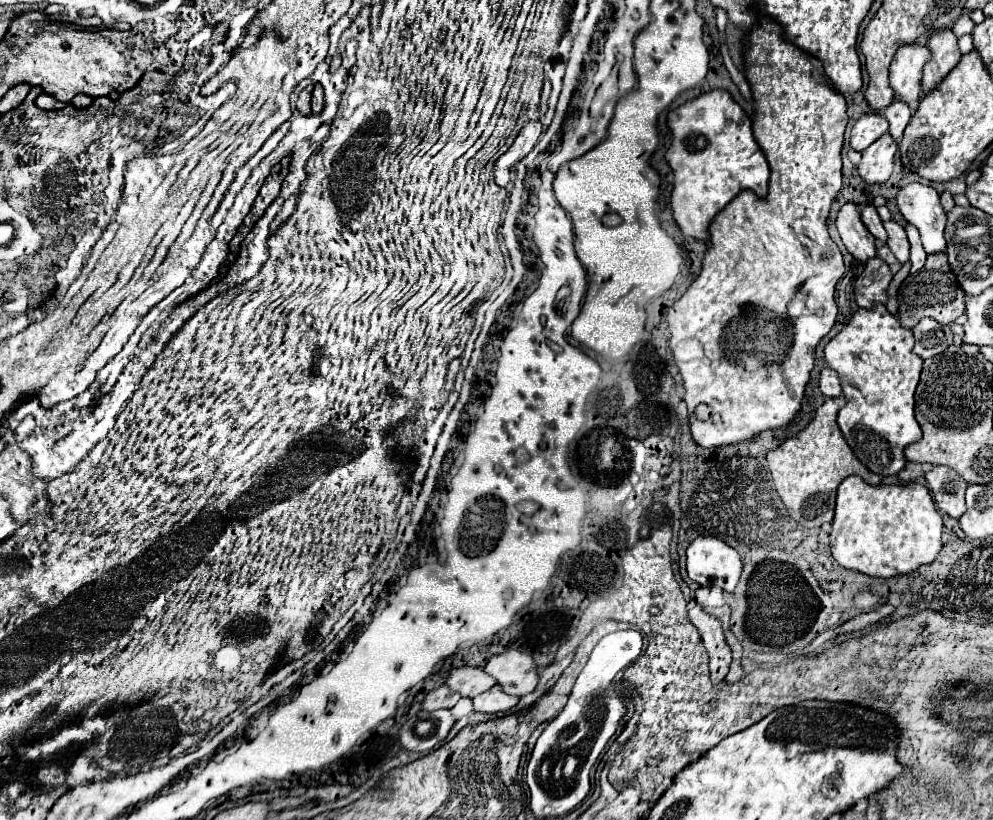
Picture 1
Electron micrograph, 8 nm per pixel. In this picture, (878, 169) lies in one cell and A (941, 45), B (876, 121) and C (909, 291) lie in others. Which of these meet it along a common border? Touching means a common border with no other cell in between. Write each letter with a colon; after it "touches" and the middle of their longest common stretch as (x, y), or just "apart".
A: apart
B: touches (874, 140)
C: apart

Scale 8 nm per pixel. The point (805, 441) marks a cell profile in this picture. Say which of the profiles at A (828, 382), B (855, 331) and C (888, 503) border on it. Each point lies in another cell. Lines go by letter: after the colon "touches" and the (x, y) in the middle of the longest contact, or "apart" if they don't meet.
A: touches (834, 396)
B: touches (847, 441)
C: touches (852, 475)

